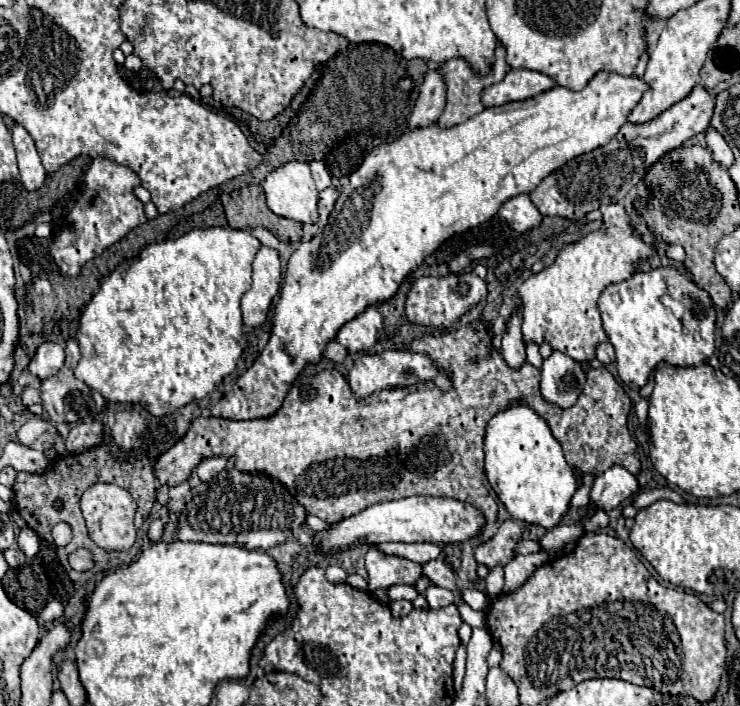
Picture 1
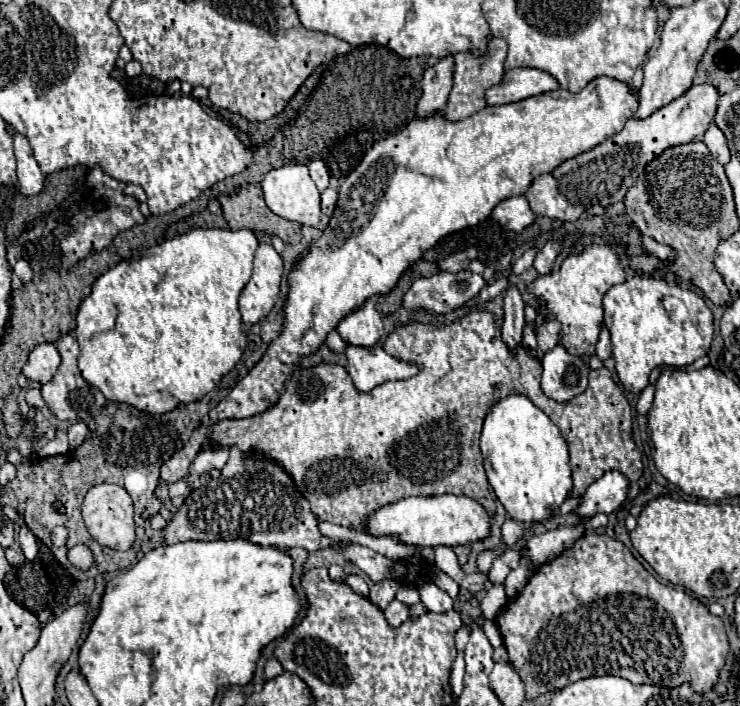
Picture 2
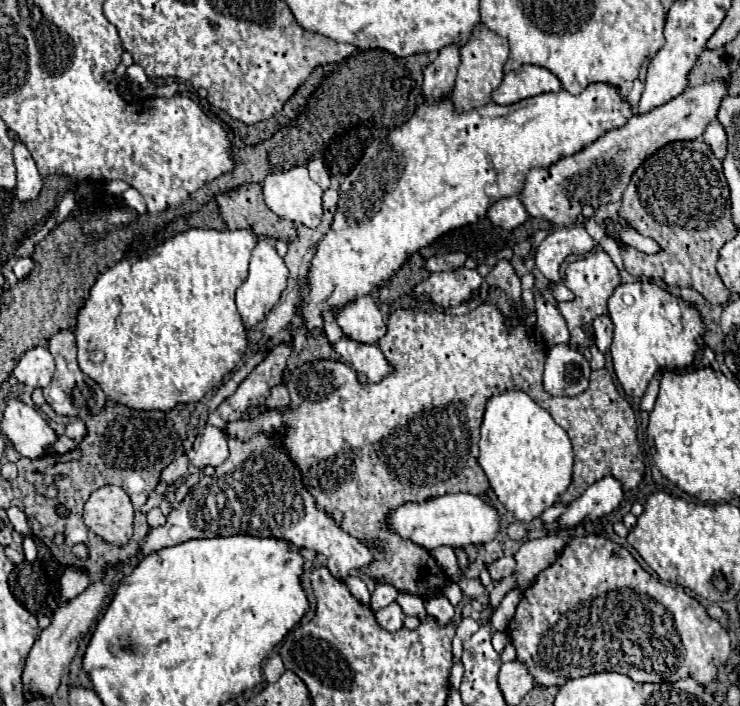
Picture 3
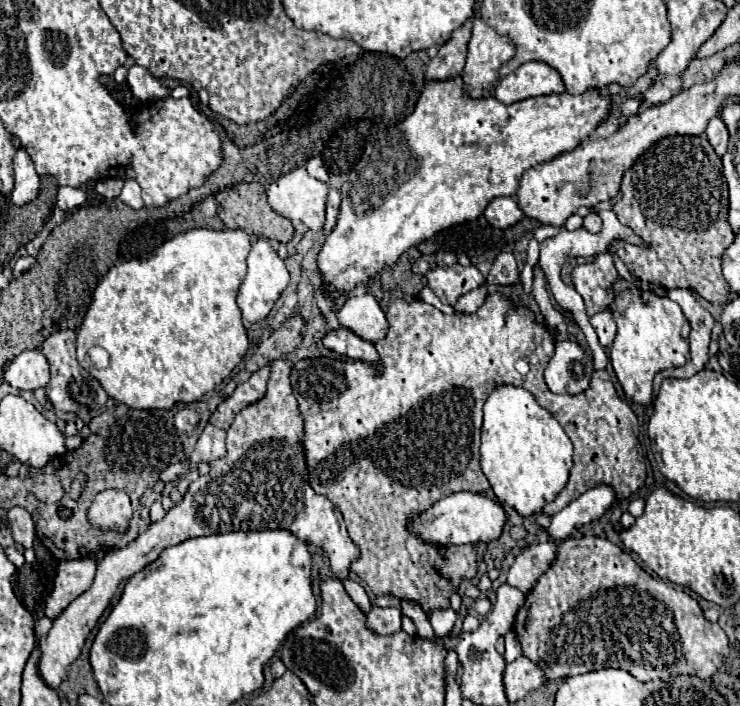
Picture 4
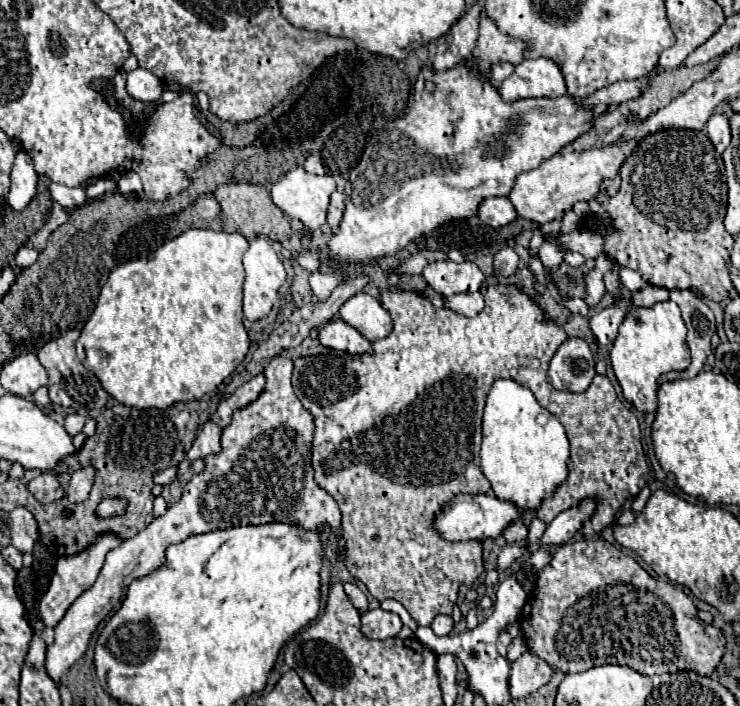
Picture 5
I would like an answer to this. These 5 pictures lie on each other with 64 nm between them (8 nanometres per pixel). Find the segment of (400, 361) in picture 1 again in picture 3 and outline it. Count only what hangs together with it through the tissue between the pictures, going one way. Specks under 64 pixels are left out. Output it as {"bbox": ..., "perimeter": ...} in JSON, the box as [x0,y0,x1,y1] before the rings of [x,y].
{"bbox":[334,336,392,384],"perimeter":[[[344,336],[334,344],[334,350],[354,368],[360,384],[376,384],[392,372],[392,366],[376,344],[360,344]]]}

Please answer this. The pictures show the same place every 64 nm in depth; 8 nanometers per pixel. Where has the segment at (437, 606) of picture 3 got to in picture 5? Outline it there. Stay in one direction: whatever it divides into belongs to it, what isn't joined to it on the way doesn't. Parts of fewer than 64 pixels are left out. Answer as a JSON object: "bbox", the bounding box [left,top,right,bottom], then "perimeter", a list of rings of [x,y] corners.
{"bbox":[430,614,454,636],"perimeter":[[[440,614],[440,616],[436,616],[436,620],[432,620],[430,628],[434,630],[436,636],[448,636],[452,632],[452,628],[454,628],[454,620],[452,620],[452,616]]]}

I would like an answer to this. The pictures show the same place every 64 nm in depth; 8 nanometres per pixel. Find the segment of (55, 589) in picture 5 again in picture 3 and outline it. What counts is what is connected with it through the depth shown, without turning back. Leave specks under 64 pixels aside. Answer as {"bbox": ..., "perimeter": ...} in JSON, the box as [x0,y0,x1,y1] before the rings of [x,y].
{"bbox":[60,568,90,602],"perimeter":[[[68,568],[62,578],[60,578],[60,600],[68,602],[72,598],[76,598],[78,594],[82,594],[90,584],[90,576],[82,570],[76,570],[76,568]]]}

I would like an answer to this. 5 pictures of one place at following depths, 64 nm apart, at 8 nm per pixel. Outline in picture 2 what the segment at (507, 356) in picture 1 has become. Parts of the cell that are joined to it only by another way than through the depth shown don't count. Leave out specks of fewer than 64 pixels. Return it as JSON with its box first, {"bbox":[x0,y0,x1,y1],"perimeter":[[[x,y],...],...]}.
{"bbox":[502,286,524,354],"perimeter":[[[508,286],[504,294],[504,324],[502,324],[502,340],[508,344],[508,350],[516,354],[516,348],[522,344],[524,330],[524,302],[516,286]]]}

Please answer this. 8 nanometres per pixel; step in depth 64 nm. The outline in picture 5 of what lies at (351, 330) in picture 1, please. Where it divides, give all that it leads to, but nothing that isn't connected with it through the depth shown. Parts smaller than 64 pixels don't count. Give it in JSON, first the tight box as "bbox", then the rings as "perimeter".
{"bbox":[338,292,392,342],"perimeter":[[[358,292],[346,300],[338,314],[346,324],[352,324],[352,328],[356,328],[370,342],[382,340],[392,332],[390,314],[374,296],[366,292]]]}

